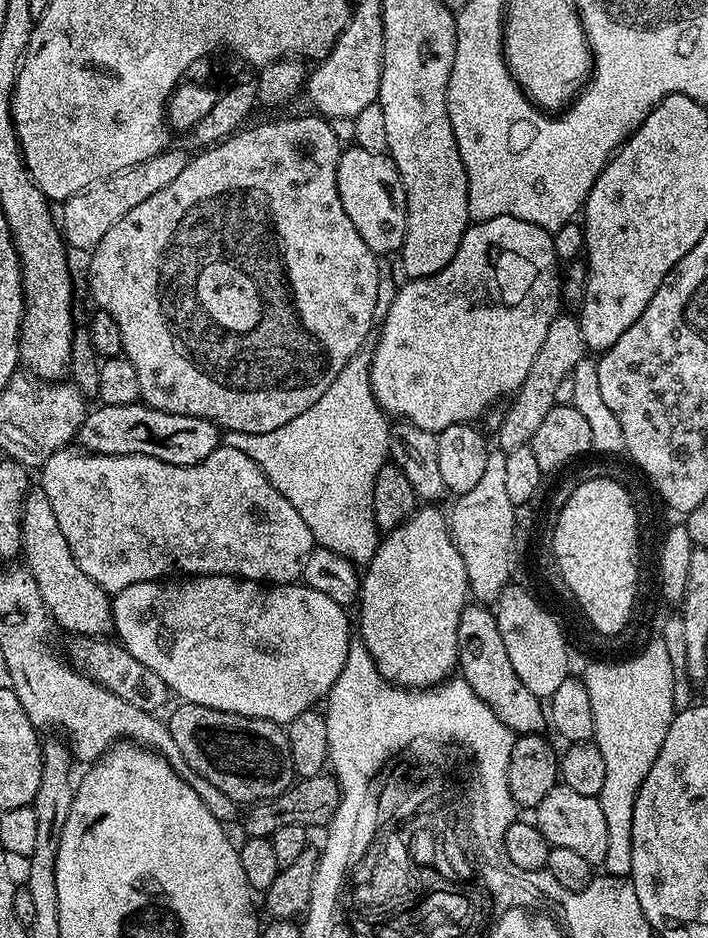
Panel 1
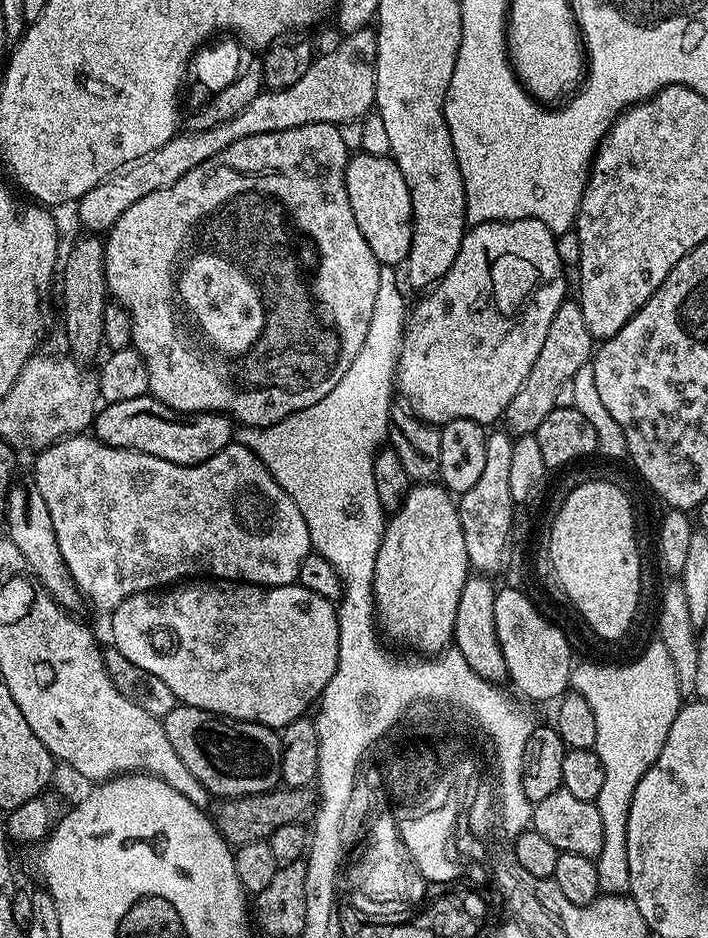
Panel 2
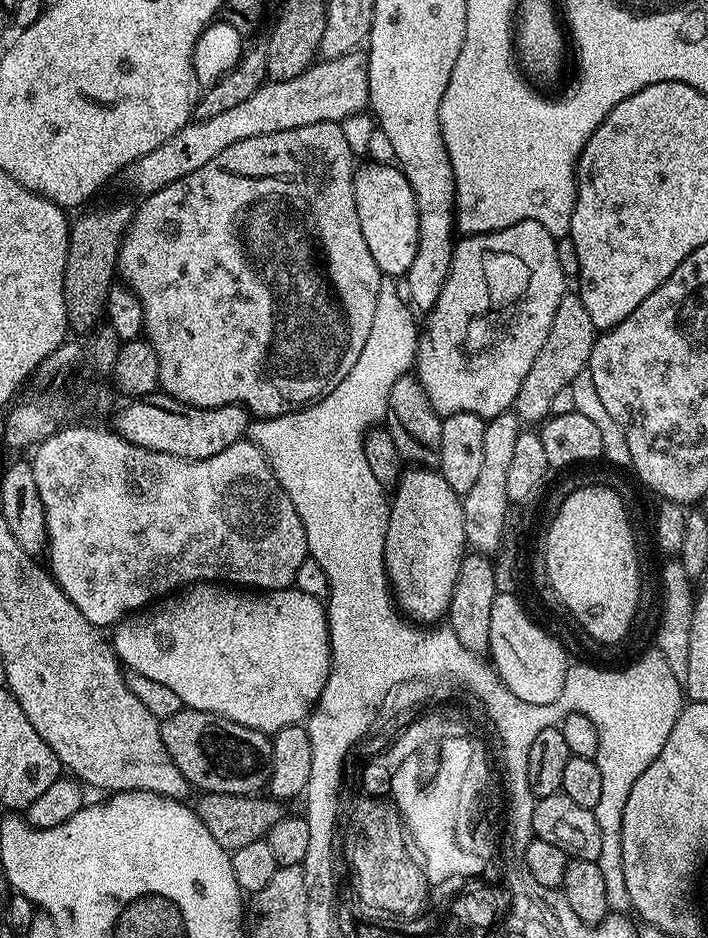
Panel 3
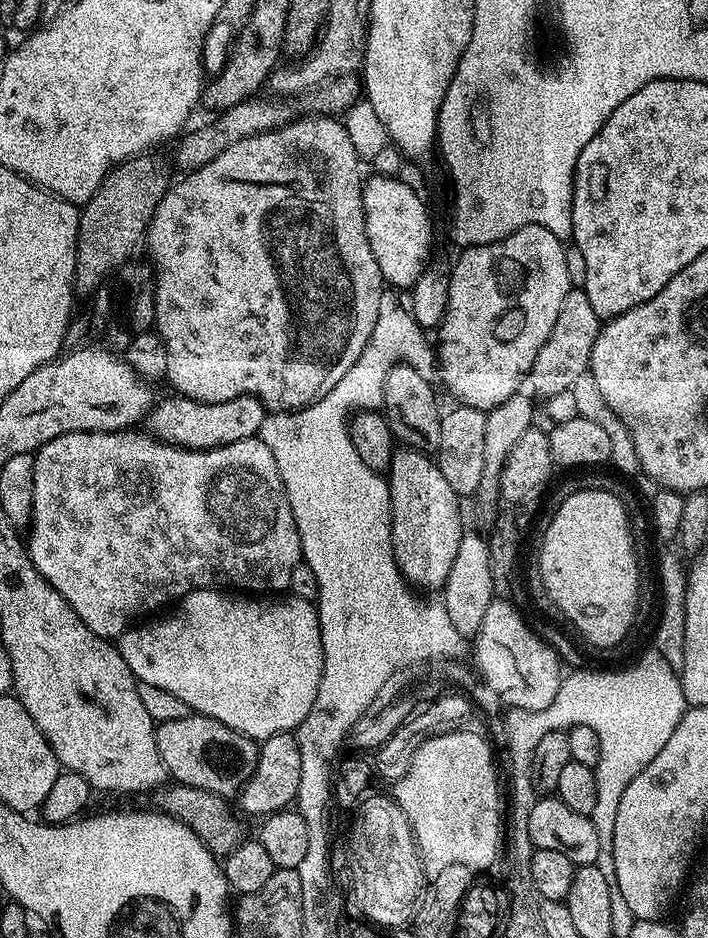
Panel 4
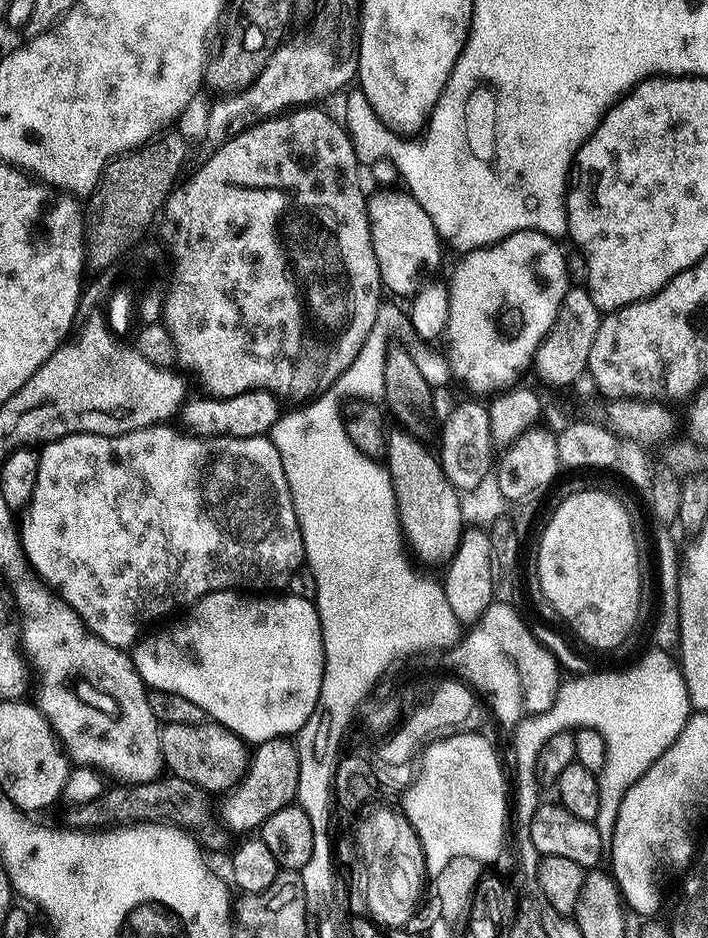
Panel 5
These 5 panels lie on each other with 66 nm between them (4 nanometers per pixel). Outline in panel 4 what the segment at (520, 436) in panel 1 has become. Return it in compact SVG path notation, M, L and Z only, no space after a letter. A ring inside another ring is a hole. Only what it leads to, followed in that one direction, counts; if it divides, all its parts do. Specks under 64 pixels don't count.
M583 287L569 288L566 298L562 298L558 318L554 318L554 330L550 330L550 338L542 342L542 350L538 350L538 358L534 358L530 373L530 384L532 380L532 388L541 398L557 396L571 390L574 382L578 382L578 378L589 371L594 342L601 327L602 322L598 314L594 314L594 306L590 306L590 298L586 298Z

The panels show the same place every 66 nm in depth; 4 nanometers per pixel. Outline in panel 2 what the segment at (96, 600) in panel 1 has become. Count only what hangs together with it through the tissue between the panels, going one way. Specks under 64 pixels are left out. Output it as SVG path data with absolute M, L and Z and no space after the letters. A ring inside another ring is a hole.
M17 479L9 490L7 514L7 535L19 552L27 560L32 573L38 582L66 609L76 610L82 604L82 597L74 578L70 578L70 570L66 570L66 562L62 562L62 550L58 550L58 534L54 534L54 521L50 518L50 506L46 506L46 498L42 498L42 490L38 490L35 479Z

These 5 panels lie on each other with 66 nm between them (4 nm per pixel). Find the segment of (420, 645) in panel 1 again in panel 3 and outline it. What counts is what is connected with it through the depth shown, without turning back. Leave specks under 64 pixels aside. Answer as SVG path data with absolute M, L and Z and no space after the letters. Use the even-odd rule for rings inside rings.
M419 466L401 472L400 481L394 486L393 492L396 493L390 496L384 547L384 569L388 575L388 584L392 588L396 607L403 615L421 626L432 626L448 615L460 563L466 555L464 502L461 493L450 490L450 482L446 482L439 471Z

